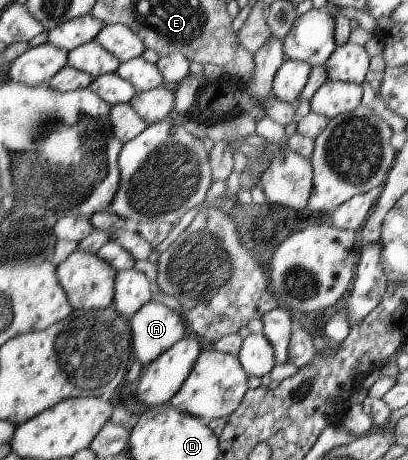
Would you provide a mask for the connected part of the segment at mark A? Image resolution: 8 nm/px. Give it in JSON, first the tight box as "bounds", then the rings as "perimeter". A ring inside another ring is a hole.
{"bounds":[129,300,186,367],"perimeter":[[[151,300],[129,318],[132,360],[143,367],[185,336],[186,322],[163,303]]]}

